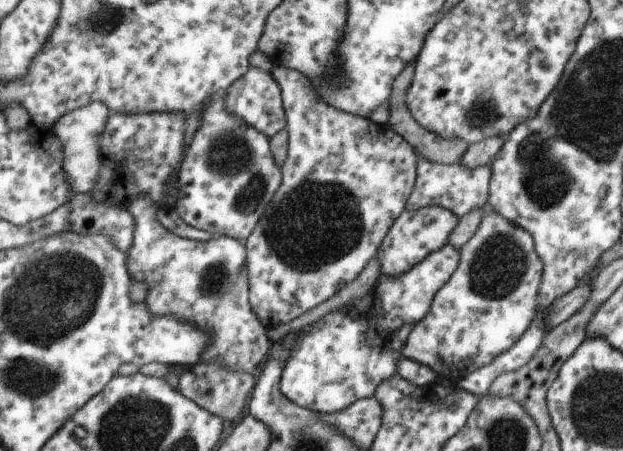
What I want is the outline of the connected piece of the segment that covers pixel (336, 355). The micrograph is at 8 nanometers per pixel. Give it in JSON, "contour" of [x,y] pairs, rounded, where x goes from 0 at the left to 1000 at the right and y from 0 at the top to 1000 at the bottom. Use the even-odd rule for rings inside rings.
{"contour":[[[719,539],[705,554],[700,554],[697,561],[684,568],[681,579],[676,579],[671,588],[666,588],[648,610],[644,610],[637,616],[620,616],[616,612],[613,619],[607,619],[599,641],[589,652],[579,654],[578,661],[567,665],[557,678],[547,678],[546,685],[523,696],[520,703],[515,703],[509,714],[506,714],[504,721],[494,725],[494,729],[482,734],[482,738],[477,743],[477,752],[474,754],[474,765],[470,767],[470,774],[467,776],[467,783],[457,803],[456,823],[451,831],[449,863],[453,876],[461,880],[465,889],[475,894],[475,898],[485,900],[486,905],[494,905],[502,914],[520,918],[549,911],[560,898],[565,898],[565,891],[575,889],[576,885],[597,882],[602,869],[602,858],[607,858],[607,851],[613,851],[616,843],[621,843],[623,838],[628,838],[637,829],[637,814],[640,809],[642,796],[645,796],[642,772],[648,769],[648,758],[653,754],[660,729],[679,707],[681,698],[684,698],[684,692],[693,672],[700,647],[705,645],[705,641],[724,616],[724,610],[729,605],[729,601],[732,601],[732,594],[738,583],[738,563],[738,550],[734,550],[732,545]]]}

